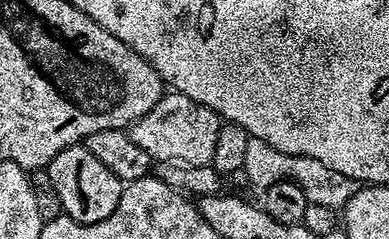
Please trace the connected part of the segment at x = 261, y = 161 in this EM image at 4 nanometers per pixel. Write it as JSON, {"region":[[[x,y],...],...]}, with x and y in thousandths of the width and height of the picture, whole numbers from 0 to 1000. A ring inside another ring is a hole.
{"region":[[[640,582],[632,611],[622,736],[630,736],[661,795],[704,778],[704,762],[751,753],[776,795],[776,812],[787,812],[794,854],[838,862],[861,879],[882,874],[887,845],[915,808],[920,782],[918,757],[889,745],[889,728],[869,728],[869,711],[848,711],[848,695],[817,678],[817,661],[725,644],[725,628],[704,628],[704,611],[650,582]]]}

